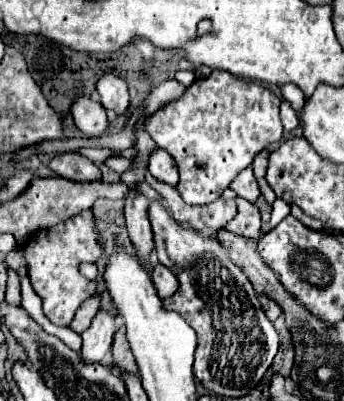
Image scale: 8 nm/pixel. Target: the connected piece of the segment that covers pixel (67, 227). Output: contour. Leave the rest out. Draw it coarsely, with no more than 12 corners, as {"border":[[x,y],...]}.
{"border":[[93,212],[31,232],[21,252],[43,314],[69,326],[103,256]]}

